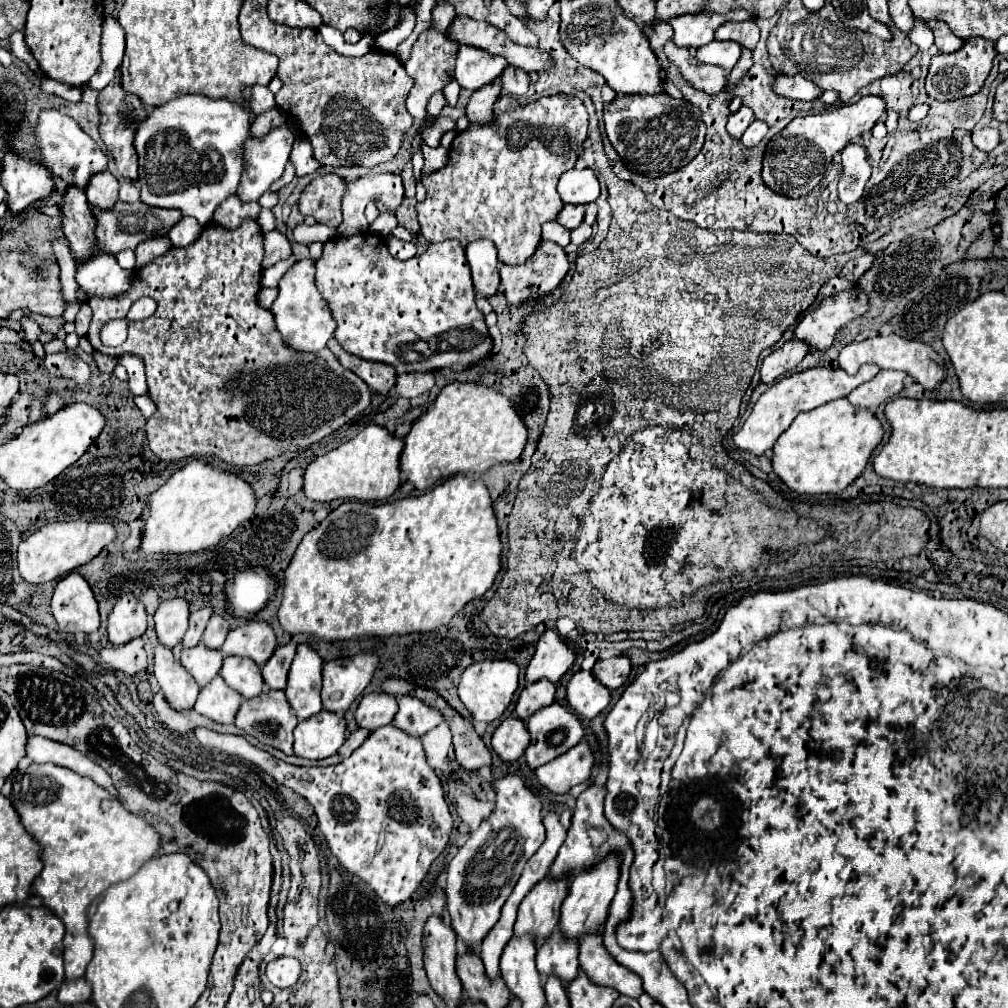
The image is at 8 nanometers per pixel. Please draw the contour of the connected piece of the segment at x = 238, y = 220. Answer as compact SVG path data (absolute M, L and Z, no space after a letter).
M228 196L214 212L214 222L224 226L224 228L238 228L242 224L242 220L246 218L258 218L260 214L260 204L250 202L250 204L240 204L238 196Z

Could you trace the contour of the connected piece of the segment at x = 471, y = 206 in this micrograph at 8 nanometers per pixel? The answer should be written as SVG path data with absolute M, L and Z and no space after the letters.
M504 94L496 100L494 104L494 120L490 124L470 124L464 132L458 132L452 146L450 146L450 156L448 156L448 162L444 168L432 172L432 174L424 174L420 178L420 182L424 184L426 188L426 200L424 202L418 202L416 210L418 210L418 222L420 222L420 228L422 228L422 236L428 240L428 242L444 242L448 238L456 238L460 240L462 246L468 246L470 242L474 240L480 240L480 238L488 238L496 244L498 248L498 258L500 262L504 264L524 264L536 250L536 246L540 244L540 226L544 222L550 222L558 216L558 212L562 210L562 200L560 200L560 194L556 190L556 184L558 184L558 178L574 168L574 162L578 160L580 152L582 152L582 142L586 140L586 132L588 132L588 112L584 108L584 104L580 102L580 98L576 96L566 96L566 94L554 94L554 96L544 96L544 98L538 98L530 104L520 104L516 98L512 98L510 94Z

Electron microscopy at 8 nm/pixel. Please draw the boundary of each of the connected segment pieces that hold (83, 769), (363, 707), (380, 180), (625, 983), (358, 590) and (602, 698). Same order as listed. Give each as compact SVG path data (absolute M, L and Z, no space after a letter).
M32 736L28 740L28 758L38 762L38 764L44 764L44 762L50 762L50 764L56 764L56 766L64 766L64 768L70 768L78 774L84 774L84 776L90 776L92 780L98 780L98 784L106 786L106 790L110 790L112 796L118 798L118 792L114 790L112 786L112 780L110 776L104 772L104 768L100 768L98 764L94 764L90 758L86 758L82 752L78 752L76 748L68 746L68 744L62 744L62 742L54 742L54 740L48 740L48 738L42 738L42 736Z
M370 692L364 694L358 710L356 710L356 722L360 728L382 728L392 724L394 716L398 712L398 702L388 692Z
M374 174L348 182L342 196L343 221L337 233L347 238L368 230L369 223L364 211L370 200L384 204L388 210L396 210L402 202L402 196L404 186L398 174Z
M602 928L580 938L580 968L588 974L588 978L594 984L616 988L624 996L638 998L644 992L640 976L620 966L608 954L602 942Z
M452 476L422 496L386 504L348 500L310 530L286 568L280 624L290 634L312 634L320 640L360 636L394 636L432 632L446 626L470 600L484 596L500 572L502 540L492 498L482 480Z
M590 670L576 672L568 682L566 694L570 708L584 718L598 716L610 704L610 690Z

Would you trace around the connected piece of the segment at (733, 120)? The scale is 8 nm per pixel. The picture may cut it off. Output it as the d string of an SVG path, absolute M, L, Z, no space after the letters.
M742 106L736 114L730 114L728 124L726 124L726 132L728 132L734 140L738 140L738 138L744 134L744 130L748 128L748 124L750 124L752 120L754 120L752 110L750 110L748 106Z

